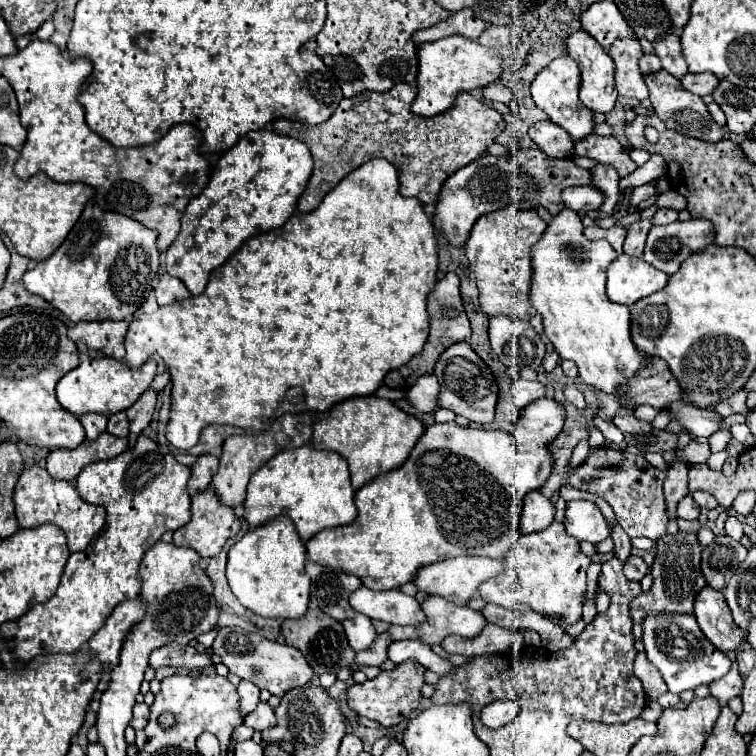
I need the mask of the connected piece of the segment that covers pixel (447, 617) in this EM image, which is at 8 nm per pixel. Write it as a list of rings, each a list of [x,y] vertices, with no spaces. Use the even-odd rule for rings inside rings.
[[[428,596],[428,600],[422,602],[422,610],[428,616],[428,620],[420,626],[390,626],[388,636],[392,642],[398,640],[420,640],[428,646],[440,644],[446,636],[458,634],[464,638],[478,636],[484,626],[486,618],[468,608],[468,606],[456,606],[440,596]]]

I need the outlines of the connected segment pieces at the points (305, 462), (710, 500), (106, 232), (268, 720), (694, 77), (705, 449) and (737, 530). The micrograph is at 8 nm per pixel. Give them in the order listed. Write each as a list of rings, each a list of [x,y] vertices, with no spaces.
[[[310,446],[284,450],[268,460],[250,478],[244,500],[244,520],[256,528],[276,516],[288,516],[304,542],[326,528],[352,524],[356,518],[356,506],[346,460],[334,452]]]
[[[694,492],[692,494],[692,498],[696,500],[696,504],[702,508],[702,510],[714,510],[714,508],[718,508],[718,502],[716,502],[716,498],[714,496],[710,496],[708,492]]]
[[[90,200],[60,248],[24,274],[24,286],[72,322],[124,320],[142,306],[152,290],[158,274],[156,236],[140,222],[104,212]]]
[[[260,702],[258,706],[256,706],[256,710],[252,710],[246,718],[244,718],[244,724],[246,726],[250,726],[250,728],[254,728],[254,730],[268,730],[268,728],[274,728],[276,726],[276,716],[274,716],[274,710],[268,706],[268,704],[264,704],[264,702]]]
[[[702,72],[702,74],[686,74],[686,76],[682,78],[682,86],[684,86],[688,92],[696,94],[696,96],[712,94],[718,82],[720,82],[720,80],[716,80],[716,76],[712,76],[710,72]]]
[[[692,442],[686,446],[684,450],[684,458],[694,464],[694,462],[706,462],[710,458],[710,446],[708,444],[700,444],[700,442]]]
[[[734,514],[728,516],[728,520],[726,520],[726,534],[728,534],[730,538],[734,538],[734,540],[740,540],[740,538],[744,536],[742,520],[740,520],[738,516],[734,516]]]

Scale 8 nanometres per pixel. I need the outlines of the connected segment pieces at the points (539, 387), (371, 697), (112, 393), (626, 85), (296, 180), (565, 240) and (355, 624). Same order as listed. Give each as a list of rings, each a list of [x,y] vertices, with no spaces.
[[[518,378],[518,380],[512,382],[512,404],[518,410],[524,410],[530,402],[540,400],[544,396],[546,396],[546,388],[538,380],[536,382],[528,382],[528,380]]]
[[[402,662],[398,664],[392,672],[382,672],[380,676],[376,676],[374,680],[366,680],[364,684],[354,684],[348,688],[348,706],[358,712],[364,718],[376,720],[380,726],[396,726],[400,724],[412,710],[418,708],[418,702],[422,698],[420,688],[424,684],[424,666],[420,666],[418,662]]]
[[[100,356],[86,362],[80,362],[74,370],[70,370],[64,378],[60,378],[56,386],[58,402],[72,414],[82,416],[88,412],[98,412],[104,416],[112,416],[120,410],[130,408],[140,394],[144,394],[156,376],[156,360],[146,360],[140,368],[132,370],[124,360],[116,360],[112,356]]]
[[[620,38],[612,44],[610,56],[616,62],[616,90],[620,96],[638,98],[640,102],[648,98],[648,88],[644,76],[638,68],[640,56],[644,56],[642,46],[636,38]]]
[[[256,130],[242,136],[240,141],[220,158],[208,186],[188,204],[182,216],[182,230],[166,252],[166,272],[174,278],[180,278],[190,290],[190,294],[202,294],[210,272],[222,266],[232,256],[232,252],[240,248],[244,240],[280,228],[294,214],[296,200],[304,192],[310,174],[312,156],[308,152],[308,146],[304,146],[300,140],[276,134],[272,130]]]
[[[564,208],[558,216],[552,218],[544,236],[532,246],[532,266],[534,278],[530,288],[530,302],[536,312],[542,314],[544,332],[554,344],[556,352],[564,360],[572,360],[578,366],[578,376],[584,384],[594,386],[602,394],[614,396],[624,410],[636,410],[636,404],[628,400],[628,394],[620,388],[626,380],[636,376],[640,368],[646,368],[654,362],[654,356],[644,354],[636,348],[630,336],[630,310],[628,306],[618,306],[608,300],[606,296],[606,270],[612,260],[616,260],[616,250],[606,240],[586,240],[584,226],[580,216],[568,208]]]
[[[356,614],[354,618],[344,620],[342,624],[344,624],[346,636],[348,636],[350,648],[352,648],[354,652],[368,650],[368,648],[374,644],[376,636],[378,636],[378,632],[374,630],[374,626],[372,626],[370,618],[368,618],[368,616],[364,616],[364,614]]]

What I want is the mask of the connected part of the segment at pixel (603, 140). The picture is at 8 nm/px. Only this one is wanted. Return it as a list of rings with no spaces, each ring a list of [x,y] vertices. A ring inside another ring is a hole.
[[[590,134],[578,142],[574,142],[574,150],[580,156],[588,156],[598,160],[600,164],[612,164],[620,178],[632,174],[636,170],[636,164],[628,154],[622,152],[622,144],[614,136],[598,136]]]

